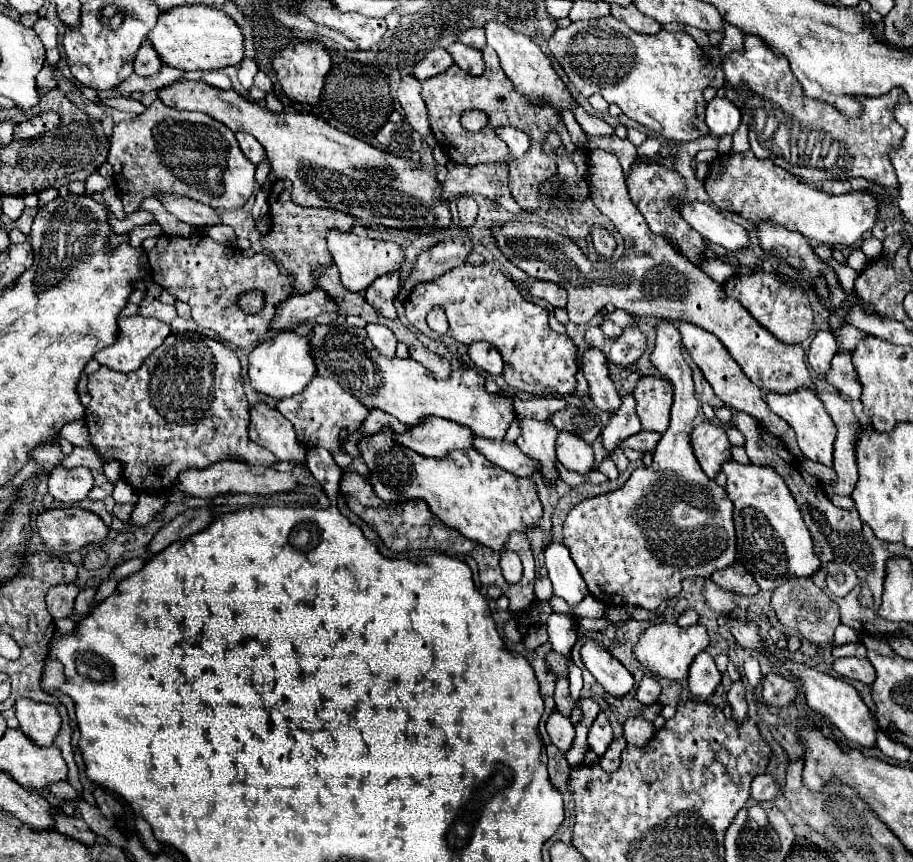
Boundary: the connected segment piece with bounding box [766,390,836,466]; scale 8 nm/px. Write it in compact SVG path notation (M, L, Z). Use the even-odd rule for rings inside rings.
M800 390L794 394L772 394L770 392L770 394L766 394L766 402L774 414L778 414L782 420L786 420L794 428L798 446L808 460L820 462L824 466L832 466L832 446L834 446L834 438L836 438L836 426L834 426L832 418L826 414L826 410L816 394L812 394L810 390Z

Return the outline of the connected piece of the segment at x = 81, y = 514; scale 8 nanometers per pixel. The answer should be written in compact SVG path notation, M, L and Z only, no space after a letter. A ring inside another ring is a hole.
M54 508L36 516L36 528L46 544L56 554L70 554L108 534L108 526L100 516L82 508Z

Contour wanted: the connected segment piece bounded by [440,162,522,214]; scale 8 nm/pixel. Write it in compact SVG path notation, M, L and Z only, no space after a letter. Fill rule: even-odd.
M450 162L446 182L440 186L442 200L450 202L464 192L482 194L490 200L500 202L500 206L510 210L512 214L522 214L522 208L516 206L516 202L510 196L510 190L506 186L506 178L508 178L506 166L488 164L488 166L468 168L468 166L456 166Z

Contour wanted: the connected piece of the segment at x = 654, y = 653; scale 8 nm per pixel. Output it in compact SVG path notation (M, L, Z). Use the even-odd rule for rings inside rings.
M658 622L644 630L638 644L634 646L634 656L644 668L654 672L654 676L682 680L688 676L688 668L690 668L692 660L696 658L696 654L702 652L708 646L708 642L710 640L708 640L706 628L700 624L690 626L690 628L680 628L674 622Z

